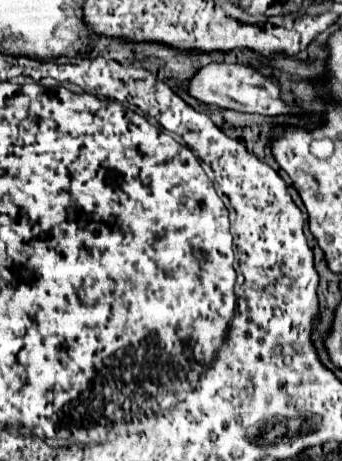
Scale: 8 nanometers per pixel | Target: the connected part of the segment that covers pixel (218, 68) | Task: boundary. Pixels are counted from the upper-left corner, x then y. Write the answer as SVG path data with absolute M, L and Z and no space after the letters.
M208 64L200 68L188 84L188 94L194 96L196 100L204 104L214 104L220 108L230 108L238 112L252 112L252 114L262 114L262 116L278 116L278 114L300 114L296 108L288 108L280 100L280 90L278 86L258 74L256 70L244 66L244 64Z

